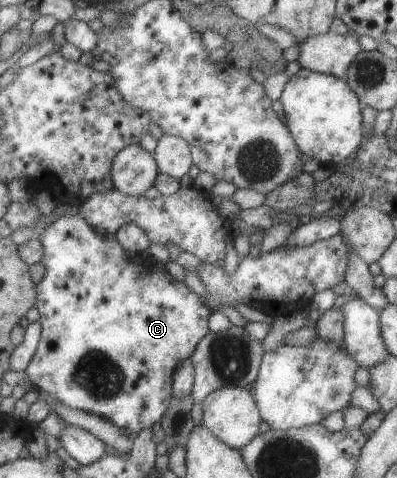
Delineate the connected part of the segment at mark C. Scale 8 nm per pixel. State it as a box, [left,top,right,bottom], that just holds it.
[25,215,211,432]

